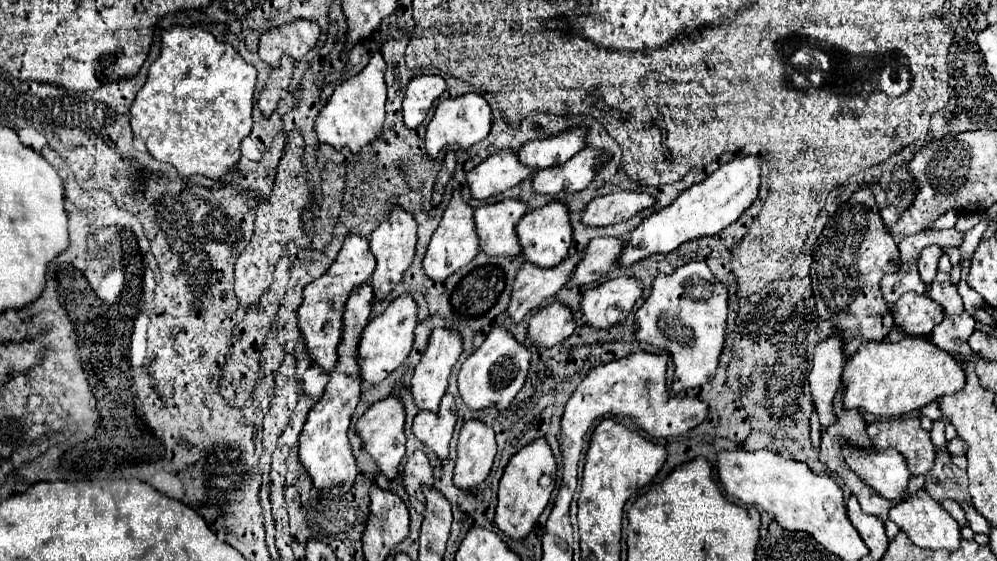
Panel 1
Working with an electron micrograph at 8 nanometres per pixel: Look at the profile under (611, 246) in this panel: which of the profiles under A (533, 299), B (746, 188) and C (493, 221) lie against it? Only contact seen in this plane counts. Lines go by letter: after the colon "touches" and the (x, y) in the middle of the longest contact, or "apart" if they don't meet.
A: touches (574, 269)
B: touches (621, 252)
C: apart

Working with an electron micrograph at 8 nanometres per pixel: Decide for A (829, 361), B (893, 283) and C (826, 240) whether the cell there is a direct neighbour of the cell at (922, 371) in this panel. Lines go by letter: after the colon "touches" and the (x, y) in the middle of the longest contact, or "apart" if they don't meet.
A: touches (842, 372)
B: apart
C: touches (862, 343)

